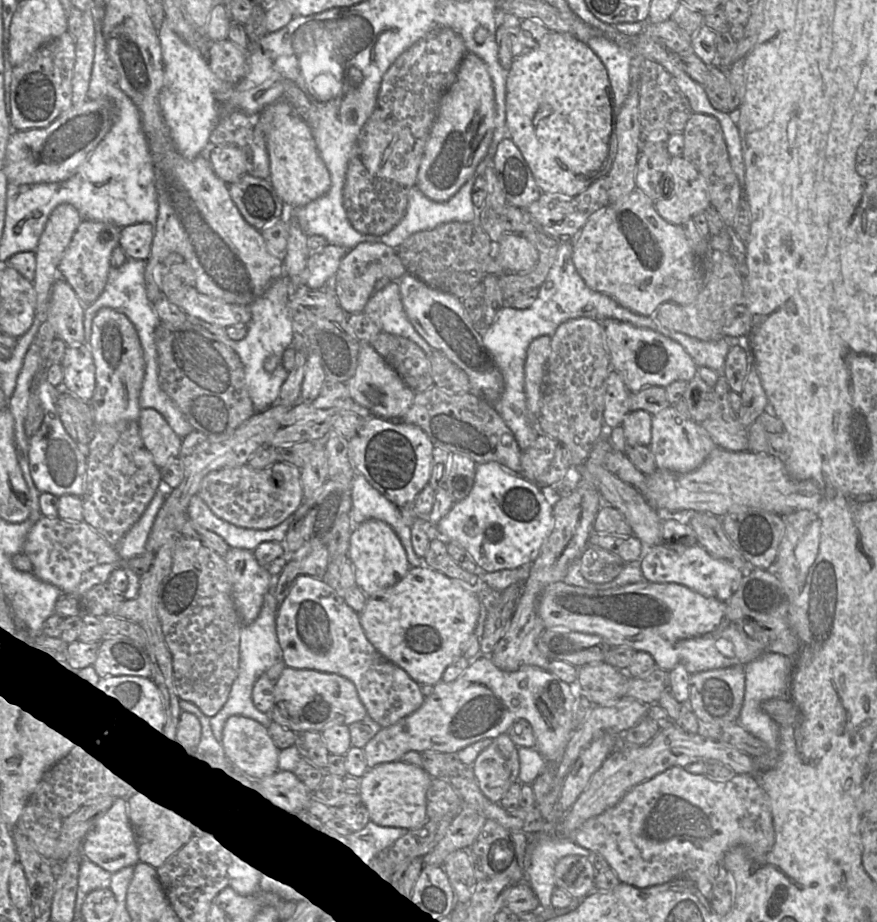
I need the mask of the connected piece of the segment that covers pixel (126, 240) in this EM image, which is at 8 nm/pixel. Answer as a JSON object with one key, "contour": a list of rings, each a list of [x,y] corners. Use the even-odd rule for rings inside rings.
{"contour":[[[137,223],[121,229],[119,245],[128,259],[148,260],[154,239],[154,225]]]}

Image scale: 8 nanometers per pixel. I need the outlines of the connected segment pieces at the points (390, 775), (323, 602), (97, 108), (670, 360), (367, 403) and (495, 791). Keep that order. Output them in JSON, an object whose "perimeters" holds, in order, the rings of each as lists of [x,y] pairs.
{"perimeters":[[[[399,761],[382,763],[366,770],[358,782],[360,801],[366,811],[366,824],[371,822],[380,827],[403,829],[406,833],[418,829],[426,822],[426,794],[431,777],[422,769],[414,765],[406,765]]],[[[307,575],[296,578],[288,596],[279,606],[276,631],[286,667],[334,673],[349,679],[355,685],[367,715],[381,728],[391,726],[413,713],[424,701],[419,684],[405,670],[378,652],[367,639],[359,614],[346,604],[338,587],[333,588],[320,578]]],[[[111,98],[86,99],[82,104],[71,105],[45,128],[12,131],[5,155],[4,172],[8,184],[57,183],[70,178],[87,159],[91,152],[110,131],[118,117],[118,108]]],[[[607,319],[602,326],[610,354],[611,370],[620,374],[631,393],[648,386],[665,388],[676,380],[690,381],[696,376],[698,367],[686,350],[661,333],[616,319]]],[[[360,343],[356,372],[345,384],[356,403],[367,408],[372,415],[386,420],[400,420],[416,394],[369,343]]],[[[507,732],[500,734],[479,753],[471,766],[481,792],[492,803],[500,802],[511,785],[518,781],[520,764],[517,748]]]]}

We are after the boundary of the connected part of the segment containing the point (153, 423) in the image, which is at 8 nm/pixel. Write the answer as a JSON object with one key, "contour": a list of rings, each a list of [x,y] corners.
{"contour":[[[151,408],[143,409],[138,424],[143,443],[159,469],[178,458],[182,439],[175,434],[160,413]]]}

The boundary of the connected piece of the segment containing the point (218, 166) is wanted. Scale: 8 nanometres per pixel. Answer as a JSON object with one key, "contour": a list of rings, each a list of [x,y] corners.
{"contour":[[[232,145],[211,146],[206,152],[215,174],[226,184],[232,184],[250,172],[249,156]]]}

